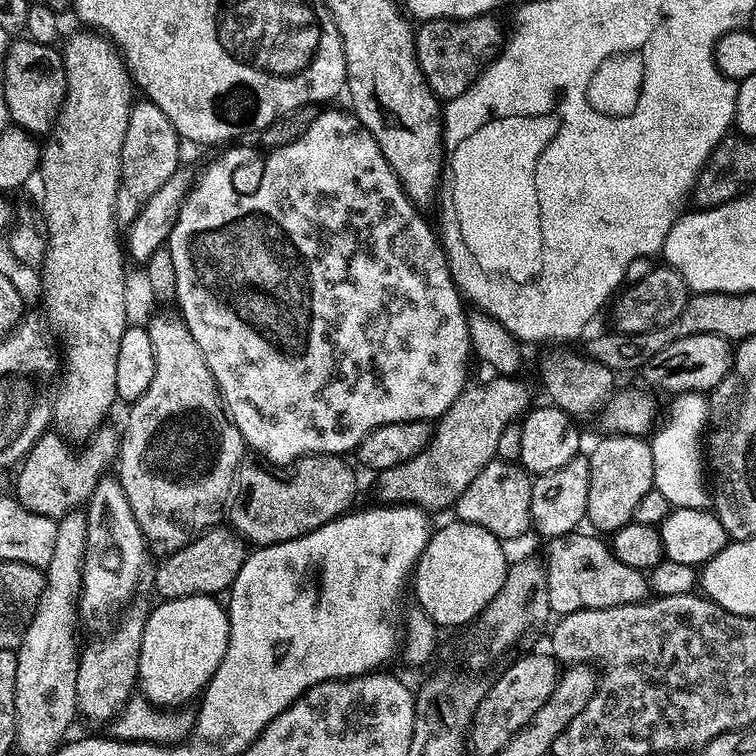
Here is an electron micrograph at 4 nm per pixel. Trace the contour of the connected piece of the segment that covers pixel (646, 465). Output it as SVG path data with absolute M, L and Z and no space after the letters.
M615 434L603 438L605 440L598 441L588 456L590 498L586 520L597 533L611 534L633 523L632 515L638 510L638 502L642 502L642 497L654 486L654 458L647 439Z

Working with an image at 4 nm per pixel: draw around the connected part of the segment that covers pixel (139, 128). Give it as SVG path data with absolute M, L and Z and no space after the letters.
M144 98L133 103L130 122L126 126L126 138L122 142L122 158L120 159L120 185L116 191L116 222L117 225L127 226L134 222L134 218L142 210L142 206L160 189L174 174L176 168L181 167L180 147L182 141L174 130L170 118L158 110L152 101Z

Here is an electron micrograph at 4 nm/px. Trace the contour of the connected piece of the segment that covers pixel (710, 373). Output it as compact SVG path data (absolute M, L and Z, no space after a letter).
M694 334L686 338L678 338L670 342L650 362L646 362L642 369L643 383L651 389L665 388L668 394L681 392L711 393L712 389L726 378L726 374L732 369L732 357L734 348L727 340L714 334Z

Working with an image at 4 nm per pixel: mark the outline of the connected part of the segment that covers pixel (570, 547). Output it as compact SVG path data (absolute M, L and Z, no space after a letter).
M577 530L547 541L548 606L557 617L578 610L598 610L610 606L640 604L649 599L649 577L641 569L626 566L599 535Z

